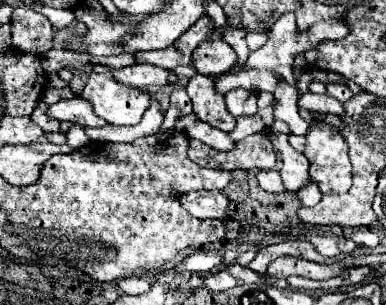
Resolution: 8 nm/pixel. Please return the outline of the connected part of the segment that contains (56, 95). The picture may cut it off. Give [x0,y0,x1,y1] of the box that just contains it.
[42,88,74,104]

